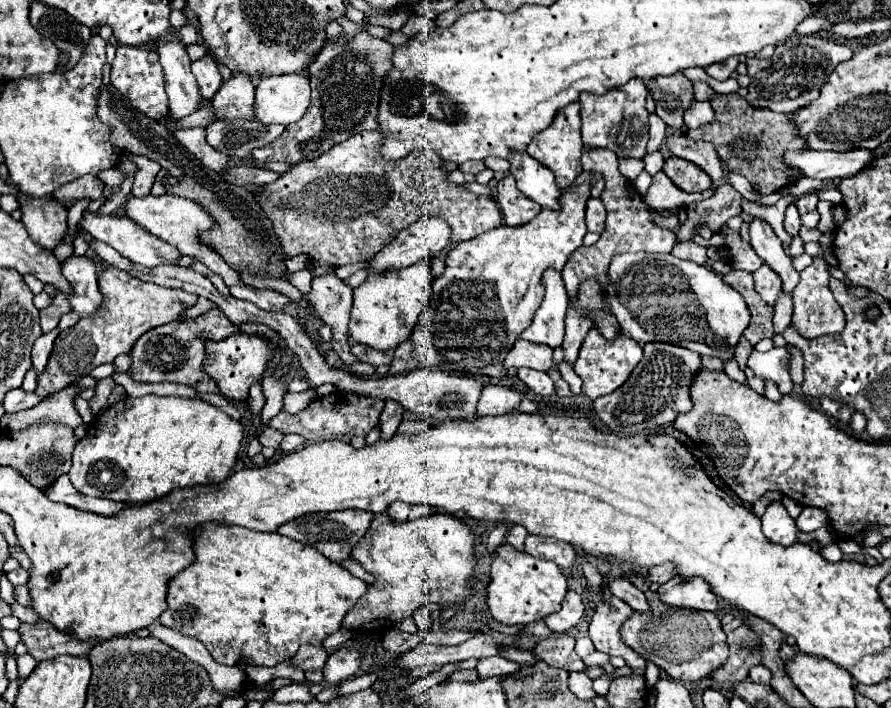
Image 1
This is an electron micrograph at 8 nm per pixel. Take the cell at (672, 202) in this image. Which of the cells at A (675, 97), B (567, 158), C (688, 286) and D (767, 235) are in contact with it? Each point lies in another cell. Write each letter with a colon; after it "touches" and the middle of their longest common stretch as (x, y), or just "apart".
A: apart
B: apart
C: apart
D: apart

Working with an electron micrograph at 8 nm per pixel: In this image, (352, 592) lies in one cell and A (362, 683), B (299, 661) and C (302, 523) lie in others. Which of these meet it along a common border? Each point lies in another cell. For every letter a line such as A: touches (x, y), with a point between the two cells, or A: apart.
A: apart
B: touches (305, 645)
C: touches (308, 545)

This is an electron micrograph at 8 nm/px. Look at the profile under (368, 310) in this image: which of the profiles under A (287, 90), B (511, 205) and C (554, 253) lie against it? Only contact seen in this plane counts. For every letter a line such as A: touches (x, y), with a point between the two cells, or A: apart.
A: apart
B: apart
C: touches (425, 308)

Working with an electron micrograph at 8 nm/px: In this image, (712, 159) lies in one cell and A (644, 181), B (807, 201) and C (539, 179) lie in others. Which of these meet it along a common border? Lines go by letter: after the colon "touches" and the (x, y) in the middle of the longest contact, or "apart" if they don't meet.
A: apart
B: apart
C: apart

